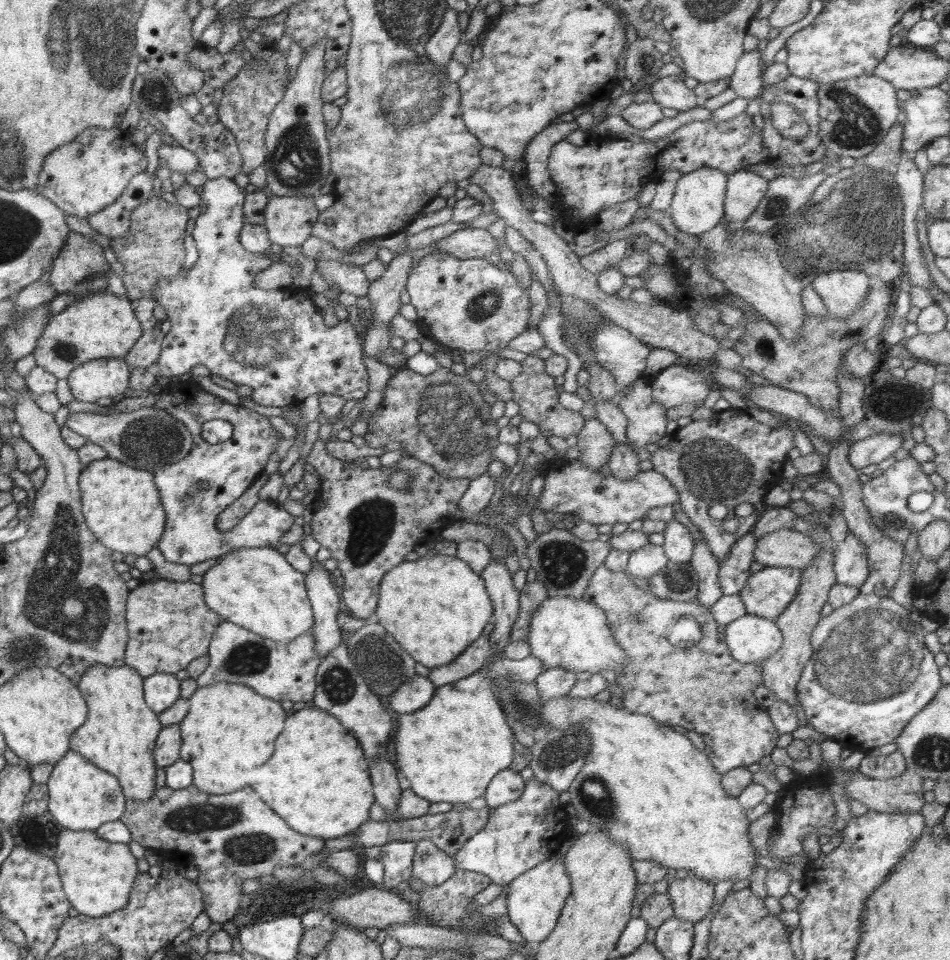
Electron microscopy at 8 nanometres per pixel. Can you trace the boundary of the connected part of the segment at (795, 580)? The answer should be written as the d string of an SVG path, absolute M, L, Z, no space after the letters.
M764 567L751 574L738 595L748 613L775 621L795 597L800 579L801 569Z

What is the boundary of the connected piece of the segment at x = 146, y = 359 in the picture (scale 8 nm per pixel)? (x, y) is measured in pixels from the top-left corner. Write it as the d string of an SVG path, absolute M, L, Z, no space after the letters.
M160 328L144 330L136 343L125 356L126 364L132 368L145 368L153 370L158 357L160 356L161 344L165 334Z

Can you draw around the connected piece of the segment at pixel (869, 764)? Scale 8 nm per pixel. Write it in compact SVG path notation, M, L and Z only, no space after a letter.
M899 749L888 756L878 756L867 753L862 758L858 771L873 779L888 780L899 777L906 772L907 767Z

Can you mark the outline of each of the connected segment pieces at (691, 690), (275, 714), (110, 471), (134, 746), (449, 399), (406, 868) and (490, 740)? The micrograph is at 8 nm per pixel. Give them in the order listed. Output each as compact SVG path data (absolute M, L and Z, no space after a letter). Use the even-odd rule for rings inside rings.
M604 564L594 571L583 597L605 611L616 643L628 655L628 668L624 672L616 673L616 683L624 693L622 704L626 710L649 716L660 724L664 723L669 727L682 726L704 736L712 749L709 760L721 775L737 767L747 768L772 753L780 733L766 709L754 698L756 687L762 685L762 668L760 664L740 664L732 658L727 645L718 638L719 624L712 617L709 608L698 602L697 597L686 602L661 599L652 592L640 589L630 579L628 571L614 572ZM684 614L695 620L702 629L700 642L686 649L672 646L668 640L670 626Z
M217 683L198 690L187 699L189 708L185 717L179 722L182 744L180 759L193 769L193 785L208 794L228 794L240 790L248 784L248 772L252 768L260 768L264 760L268 760L274 740L284 728L286 710L280 703L270 700L252 691L252 688L240 684Z
M106 457L95 460L88 466L85 466L84 469L81 469L79 487L81 511L83 512L86 524L105 547L112 551L122 552L125 555L146 556L150 549L158 546L158 541L164 532L167 516L151 472L140 470L128 466L119 460Z
M96 664L88 668L76 684L88 705L88 714L84 724L73 732L69 745L73 752L115 776L126 799L146 802L156 788L154 748L162 726L158 713L145 702L143 680L138 671L126 665L112 668Z
M406 366L388 379L382 402L376 407L374 418L370 420L363 437L370 448L383 448L385 452L404 450L406 457L413 456L424 464L429 464L442 476L471 481L487 472L493 460L492 451L499 443L499 428L496 427L495 420L489 418L490 409L491 406L481 395L478 385L473 383L466 373L458 375L446 367L439 366L425 376Z
M392 841L380 846L377 859L384 865L384 888L395 891L400 882L410 880L415 851L415 842Z
M490 666L465 676L456 683L437 687L433 700L424 708L412 714L399 713L398 730L394 736L396 746L396 764L400 772L410 780L410 790L424 800L433 802L462 802L468 806L474 798L485 793L488 782L497 772L508 770L514 760L515 734L511 729L502 707L498 704L490 680L486 678Z

